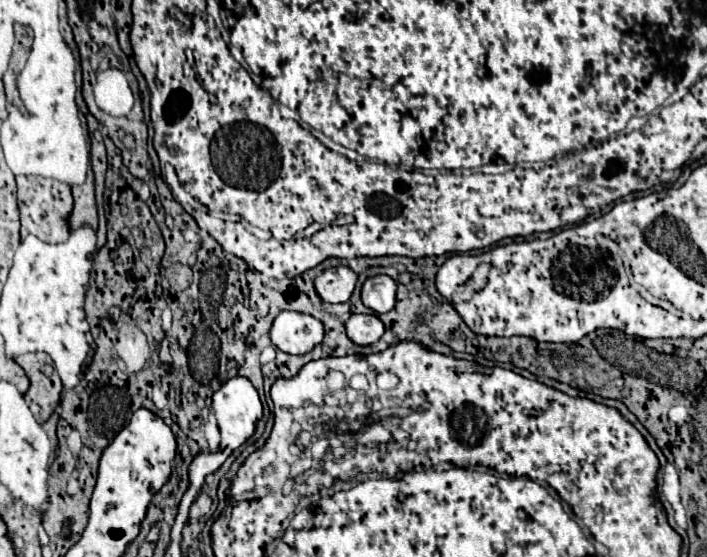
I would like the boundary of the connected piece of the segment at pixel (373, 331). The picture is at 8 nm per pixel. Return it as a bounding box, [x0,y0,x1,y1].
[345,314,383,346]

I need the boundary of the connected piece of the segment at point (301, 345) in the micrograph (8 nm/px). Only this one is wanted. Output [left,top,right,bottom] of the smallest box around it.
[271,310,323,354]

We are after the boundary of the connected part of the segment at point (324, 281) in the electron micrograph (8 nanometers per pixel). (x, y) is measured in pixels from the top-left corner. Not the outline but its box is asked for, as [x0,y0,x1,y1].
[315,266,357,302]

